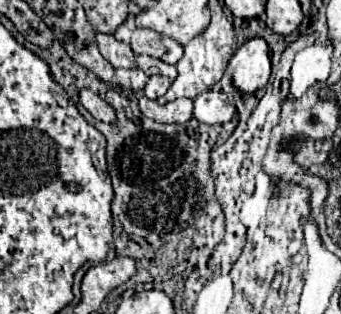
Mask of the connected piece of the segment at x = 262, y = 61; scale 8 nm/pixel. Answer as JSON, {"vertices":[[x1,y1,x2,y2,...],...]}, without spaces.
{"vertices":[[262,37,246,41,230,59,226,73,232,75,236,89,244,93,254,93,264,87,271,76,270,49]]}

